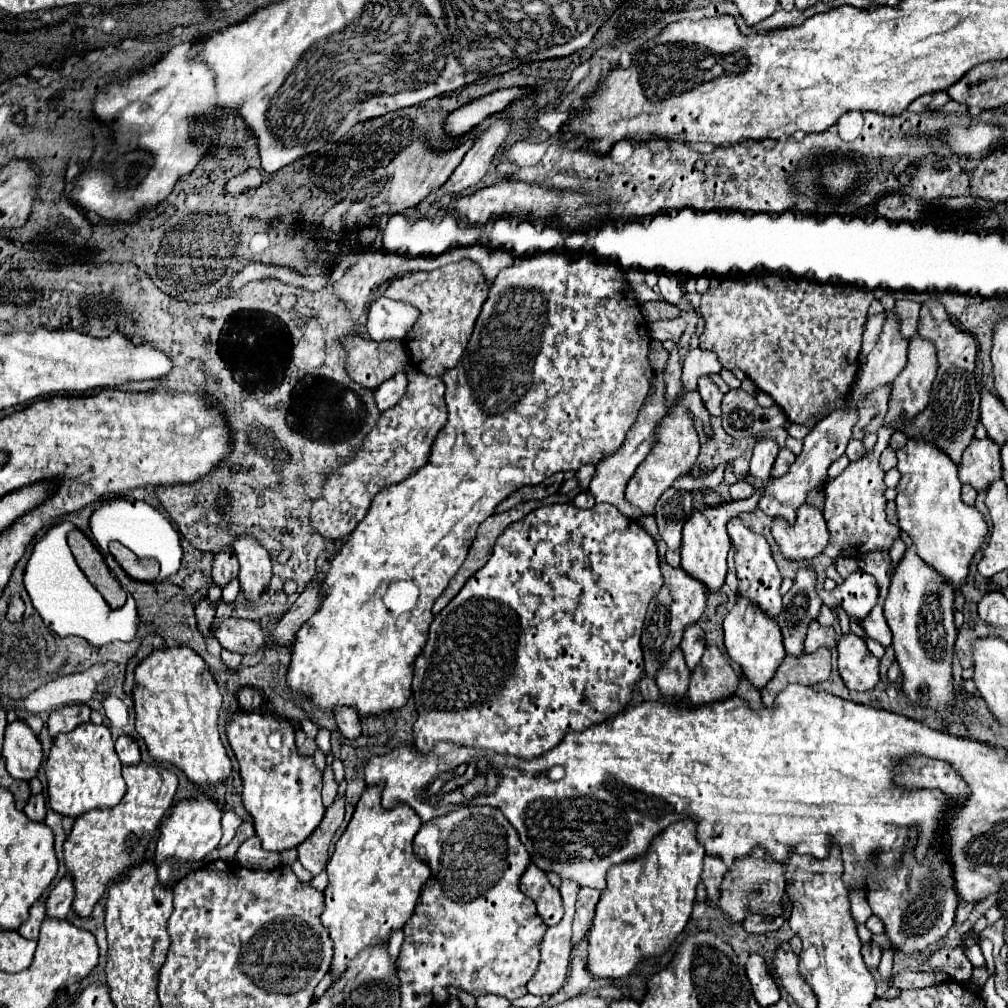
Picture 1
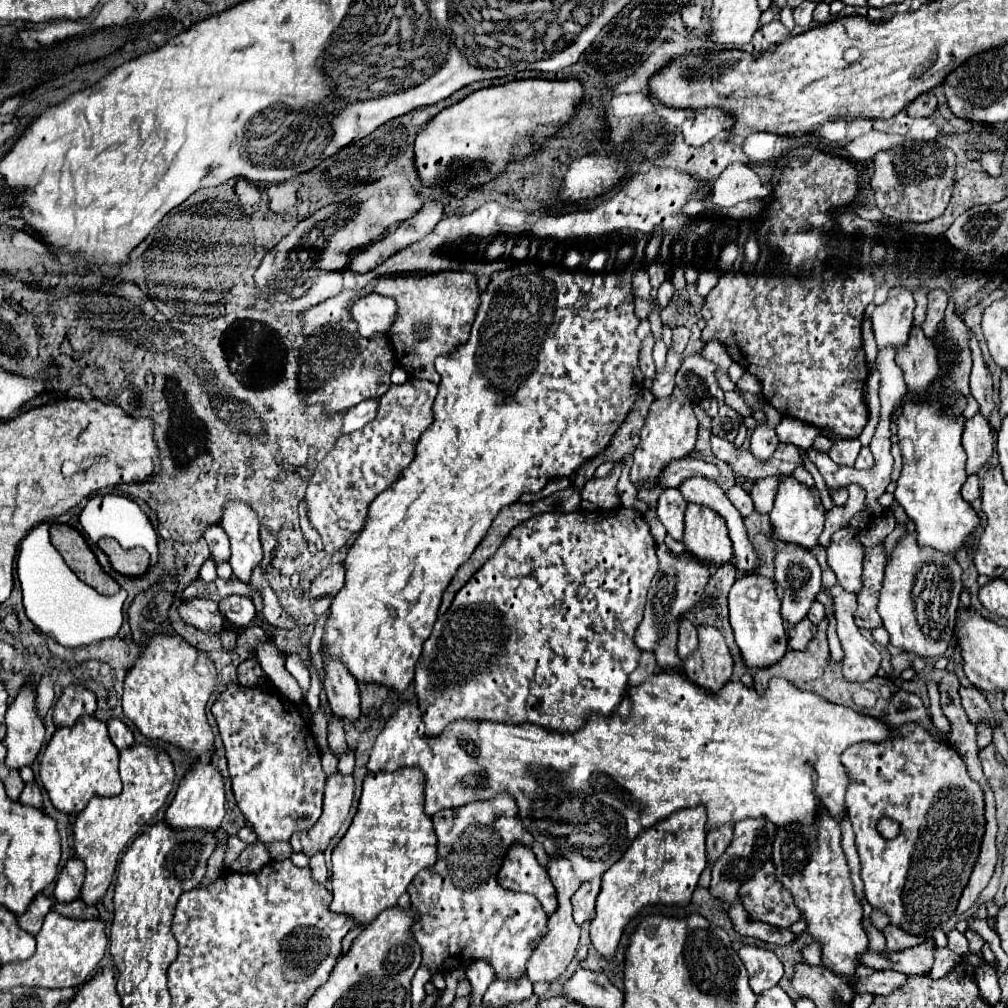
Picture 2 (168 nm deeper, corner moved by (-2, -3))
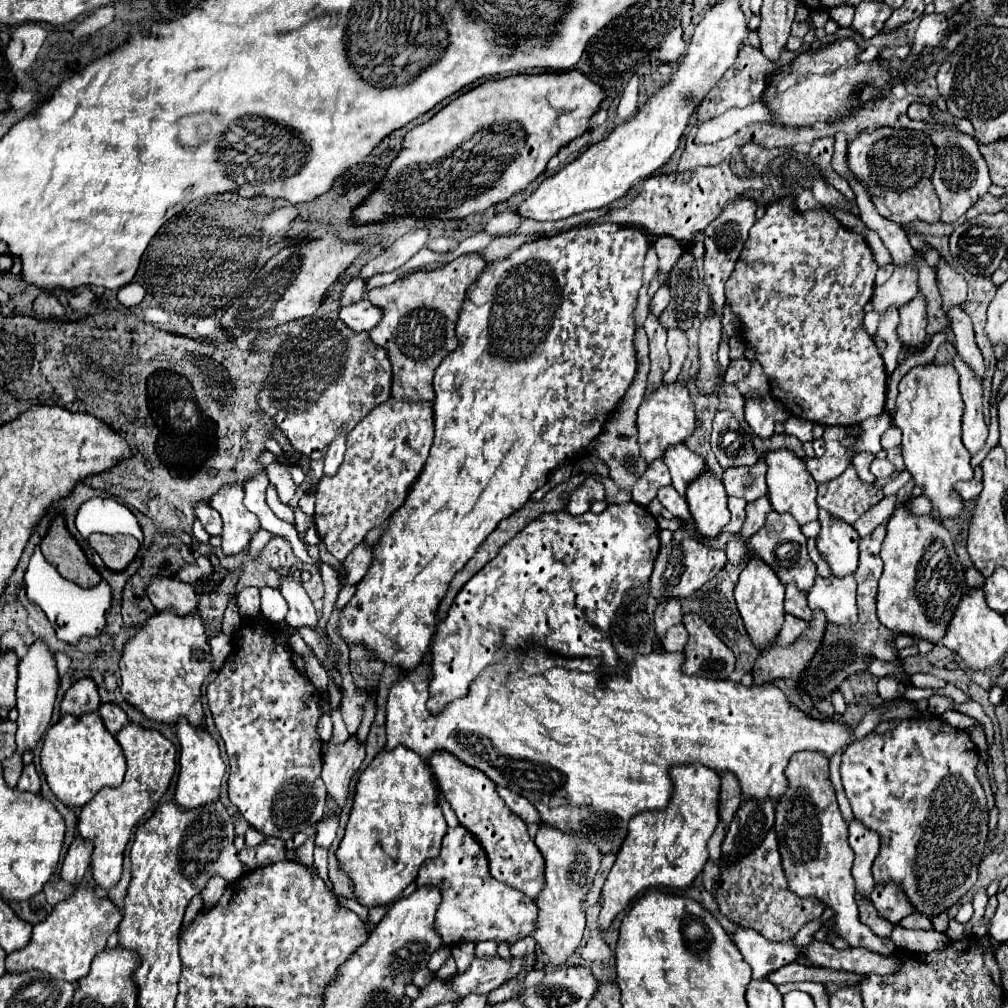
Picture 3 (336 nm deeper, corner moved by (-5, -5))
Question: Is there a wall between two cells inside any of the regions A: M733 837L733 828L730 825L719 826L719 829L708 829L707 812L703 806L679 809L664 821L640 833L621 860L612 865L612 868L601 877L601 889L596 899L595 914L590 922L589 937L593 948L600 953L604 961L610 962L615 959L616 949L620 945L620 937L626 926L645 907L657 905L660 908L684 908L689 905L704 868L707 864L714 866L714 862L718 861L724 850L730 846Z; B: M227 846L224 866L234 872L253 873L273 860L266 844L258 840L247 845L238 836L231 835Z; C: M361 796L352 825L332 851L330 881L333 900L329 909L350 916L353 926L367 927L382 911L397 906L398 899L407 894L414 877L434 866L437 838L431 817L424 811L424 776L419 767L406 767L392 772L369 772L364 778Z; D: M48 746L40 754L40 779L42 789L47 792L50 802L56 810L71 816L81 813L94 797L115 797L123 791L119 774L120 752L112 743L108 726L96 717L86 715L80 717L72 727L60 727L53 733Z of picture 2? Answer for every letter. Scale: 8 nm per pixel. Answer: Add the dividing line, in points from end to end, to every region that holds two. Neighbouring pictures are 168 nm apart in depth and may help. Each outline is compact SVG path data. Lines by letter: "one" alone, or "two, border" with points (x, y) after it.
A: two, border (708, 829), (704, 839), (707, 863)
B: two, border (247, 845), (231, 863), (229, 868)
C: one
D: one

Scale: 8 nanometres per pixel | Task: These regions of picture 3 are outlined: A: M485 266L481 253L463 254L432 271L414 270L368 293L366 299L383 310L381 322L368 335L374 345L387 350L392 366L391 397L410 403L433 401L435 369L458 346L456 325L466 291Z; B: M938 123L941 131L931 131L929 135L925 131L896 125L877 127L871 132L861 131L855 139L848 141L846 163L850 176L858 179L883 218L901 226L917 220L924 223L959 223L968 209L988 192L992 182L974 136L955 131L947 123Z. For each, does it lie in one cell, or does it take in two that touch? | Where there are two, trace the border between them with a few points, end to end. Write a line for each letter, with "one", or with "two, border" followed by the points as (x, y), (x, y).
A: one
B: two, border (928, 135), (935, 148), (935, 162), (931, 173), (931, 184), (940, 206), (940, 221)

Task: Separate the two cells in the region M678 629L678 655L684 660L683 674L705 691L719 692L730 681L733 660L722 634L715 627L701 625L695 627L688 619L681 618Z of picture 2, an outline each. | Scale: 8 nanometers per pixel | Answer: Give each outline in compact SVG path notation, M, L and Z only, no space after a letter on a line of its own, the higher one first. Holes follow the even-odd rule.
M681 618L678 624L677 650L679 657L685 660L698 650L698 631L695 625L693 625L691 621L688 621L688 619Z
M697 627L699 646L684 660L683 674L705 691L719 692L730 681L733 660L722 634L715 627Z

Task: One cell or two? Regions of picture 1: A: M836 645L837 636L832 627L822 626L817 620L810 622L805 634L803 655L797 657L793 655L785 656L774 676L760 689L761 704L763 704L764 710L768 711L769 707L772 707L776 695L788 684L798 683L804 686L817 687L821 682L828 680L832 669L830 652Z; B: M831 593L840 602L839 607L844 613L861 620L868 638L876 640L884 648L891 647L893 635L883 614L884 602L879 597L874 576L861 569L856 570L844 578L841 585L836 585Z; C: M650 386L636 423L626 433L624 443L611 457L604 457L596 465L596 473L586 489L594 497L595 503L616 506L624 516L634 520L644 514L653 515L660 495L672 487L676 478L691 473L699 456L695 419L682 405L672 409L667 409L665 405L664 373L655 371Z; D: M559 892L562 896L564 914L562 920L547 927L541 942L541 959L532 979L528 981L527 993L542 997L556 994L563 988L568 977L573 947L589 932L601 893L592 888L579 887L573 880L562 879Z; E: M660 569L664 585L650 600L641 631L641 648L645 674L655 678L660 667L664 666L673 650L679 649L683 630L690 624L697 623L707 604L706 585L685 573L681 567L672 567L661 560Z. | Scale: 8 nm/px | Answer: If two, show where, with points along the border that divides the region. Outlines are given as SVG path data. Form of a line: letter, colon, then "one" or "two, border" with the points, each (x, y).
A: two, border (831, 650), (826, 646), (820, 646), (813, 651), (803, 653)
B: two, border (879, 597), (867, 616), (861, 621)
C: two, border (667, 409), (654, 428), (654, 444), (638, 464), (624, 489), (624, 496), (644, 513)
D: two, border (579, 887), (576, 893), (575, 911), (572, 918), (570, 940), (573, 946)
E: one

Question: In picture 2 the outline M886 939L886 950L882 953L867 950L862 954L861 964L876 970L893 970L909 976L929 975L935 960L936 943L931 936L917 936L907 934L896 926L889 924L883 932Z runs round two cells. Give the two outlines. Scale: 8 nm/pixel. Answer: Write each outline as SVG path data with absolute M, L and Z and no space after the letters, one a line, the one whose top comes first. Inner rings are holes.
M892 924L888 925L883 934L886 939L886 950L890 952L903 951L904 948L919 945L927 939L927 936L907 934Z
M927 936L919 945L904 948L903 951L882 953L867 950L862 954L861 964L876 970L893 970L909 976L929 975L935 960L936 943Z

